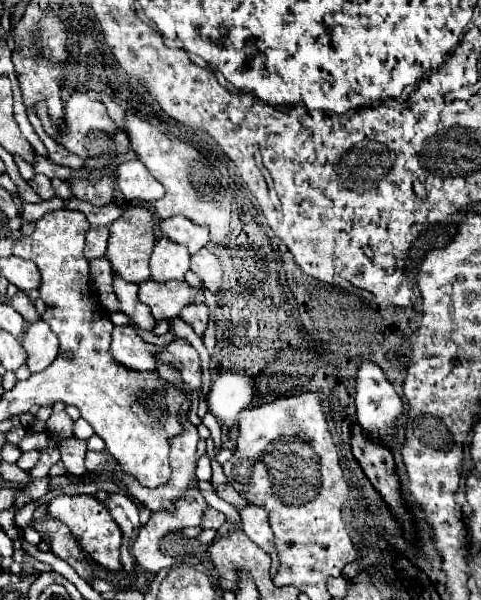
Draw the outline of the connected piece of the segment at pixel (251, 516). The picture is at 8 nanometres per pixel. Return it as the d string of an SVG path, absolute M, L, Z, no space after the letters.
M245 506L239 510L241 514L241 522L243 522L243 532L259 546L263 548L269 556L271 556L271 578L275 578L275 572L279 570L279 558L277 558L277 550L275 550L275 542L273 542L273 532L271 526L267 522L267 514L263 508L259 506Z

